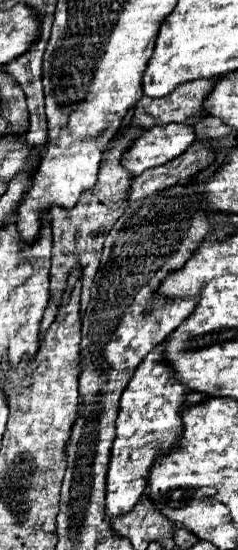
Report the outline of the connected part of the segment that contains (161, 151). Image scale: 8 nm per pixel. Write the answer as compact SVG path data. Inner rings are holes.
M165 124L143 130L143 134L123 152L121 164L131 176L147 168L161 166L183 154L195 140L193 128L185 124Z

